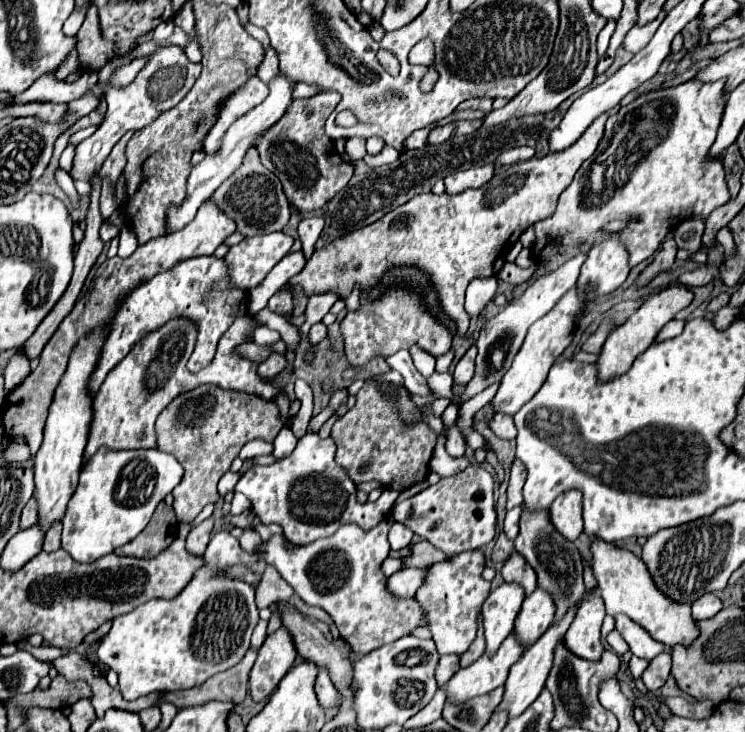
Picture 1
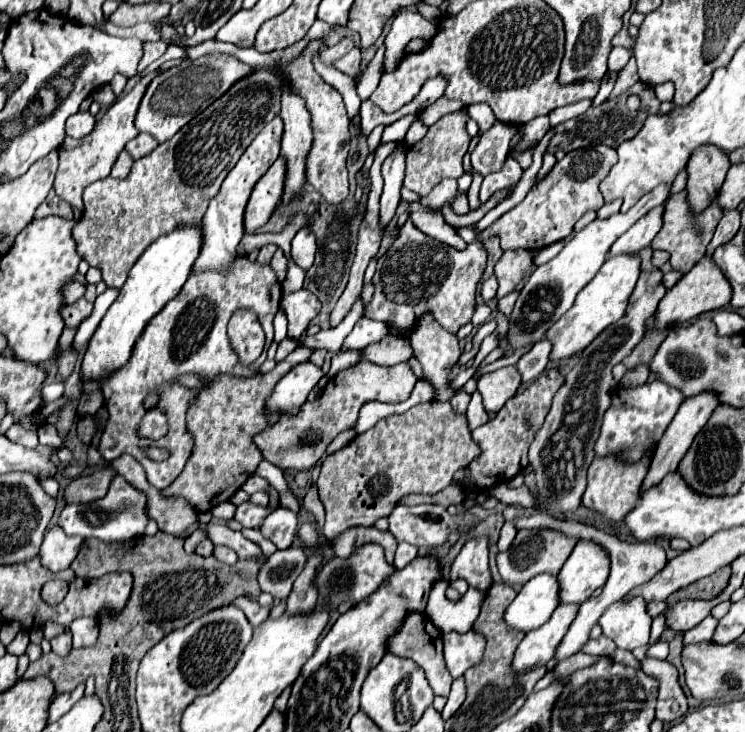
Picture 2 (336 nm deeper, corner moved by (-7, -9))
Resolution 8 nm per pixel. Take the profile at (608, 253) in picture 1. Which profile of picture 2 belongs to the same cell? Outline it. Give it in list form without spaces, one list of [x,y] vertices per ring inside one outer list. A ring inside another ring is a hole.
[[[655,206],[645,216],[641,216],[623,236],[617,238],[617,242],[611,246],[611,256],[615,254],[633,254],[641,248],[649,246],[651,240],[657,236],[657,232],[663,226],[663,206]]]

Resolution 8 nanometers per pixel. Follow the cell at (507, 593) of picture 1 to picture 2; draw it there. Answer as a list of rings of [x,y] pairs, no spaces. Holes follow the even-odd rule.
[[[539,574],[529,580],[505,612],[509,626],[531,632],[543,626],[559,606],[559,582],[555,574]]]

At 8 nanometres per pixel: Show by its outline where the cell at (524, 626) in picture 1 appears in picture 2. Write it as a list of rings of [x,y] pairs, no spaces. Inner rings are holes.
[[[579,540],[569,560],[559,572],[561,602],[563,604],[583,604],[591,594],[605,586],[609,578],[609,554],[593,540]]]

